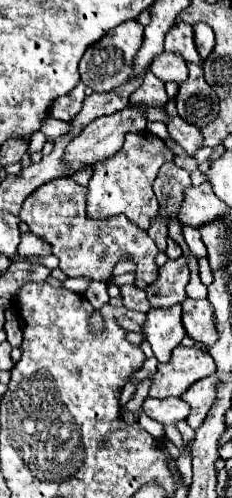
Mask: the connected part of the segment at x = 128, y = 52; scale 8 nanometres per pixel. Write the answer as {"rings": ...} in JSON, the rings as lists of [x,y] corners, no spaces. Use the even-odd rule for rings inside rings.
{"rings":[[[127,21],[121,23],[119,27],[115,27],[113,33],[107,33],[105,37],[101,37],[97,43],[93,43],[81,63],[79,63],[79,73],[81,73],[81,81],[93,89],[93,93],[109,93],[113,91],[113,87],[119,87],[121,83],[129,81],[131,75],[131,67],[133,67],[133,57],[139,51],[143,43],[143,25],[139,21]]]}

